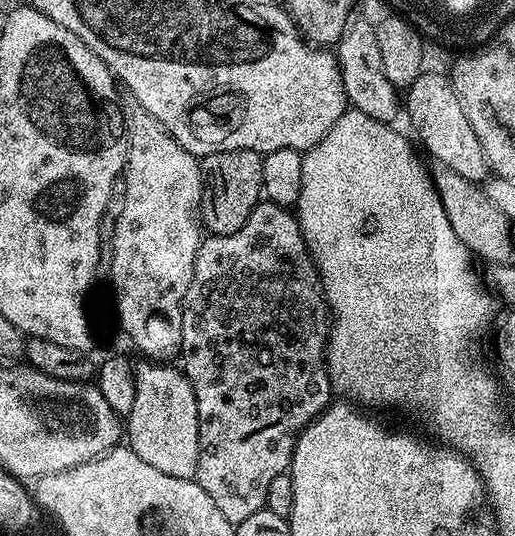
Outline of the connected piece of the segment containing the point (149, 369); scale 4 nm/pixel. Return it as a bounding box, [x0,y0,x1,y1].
[127,359,199,479]

